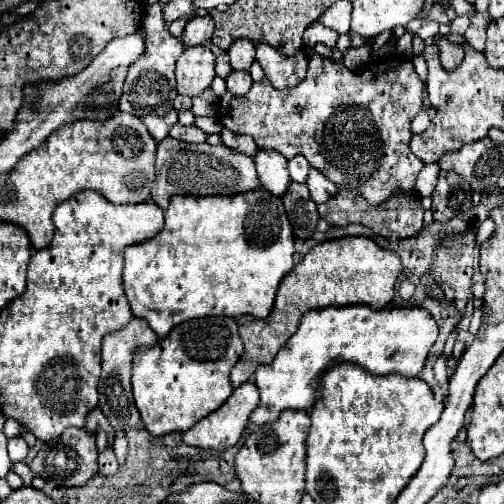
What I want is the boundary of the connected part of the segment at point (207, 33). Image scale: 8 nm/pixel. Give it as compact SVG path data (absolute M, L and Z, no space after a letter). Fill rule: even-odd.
M211 16L191 18L187 22L185 32L183 32L181 38L183 38L185 46L199 46L199 44L205 44L207 40L211 40L213 30L215 30L215 24L213 24L213 18Z

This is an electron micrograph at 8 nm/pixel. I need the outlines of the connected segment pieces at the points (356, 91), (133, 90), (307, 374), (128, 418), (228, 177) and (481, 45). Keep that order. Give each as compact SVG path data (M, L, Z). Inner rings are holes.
M313 54L309 58L307 78L287 90L277 90L269 84L267 78L261 82L253 82L247 96L229 96L225 92L217 100L215 118L235 134L247 134L255 140L261 150L277 150L287 160L301 154L313 168L319 168L335 186L339 188L355 188L367 202L373 206L383 204L391 198L395 188L413 190L417 174L423 168L423 162L413 156L409 150L411 120L423 106L423 82L417 76L413 62L403 56L391 56L379 62L371 62L355 72L347 70L343 62L335 62Z
M151 4L147 8L145 20L143 20L143 38L145 38L145 52L137 62L131 64L127 72L127 80L123 84L123 96L119 100L119 110L133 116L141 116L141 118L147 114L163 116L173 108L173 100L177 96L175 62L183 54L185 46L179 38L171 36L171 32L163 24L161 4Z
M351 304L351 306L329 306L323 310L309 310L299 324L299 330L287 340L287 344L279 350L275 360L271 364L259 366L255 372L255 384L261 394L259 406L251 414L251 422L255 424L267 424L275 422L281 412L285 410L305 410L309 412L313 406L313 400L317 396L321 376L327 372L329 366L337 364L339 360L353 360L353 364L361 366L363 370L371 374L403 374L403 376L419 376L419 372L425 368L431 344L437 340L439 326L433 320L433 316L421 308L421 306L403 306L403 308L383 308L383 310L371 310L363 304Z
M131 318L127 326L123 326L117 332L109 332L109 336L103 336L103 370L101 370L101 380L99 380L99 408L107 416L111 428L115 432L125 432L127 428L139 426L141 416L133 404L133 392L131 392L131 362L133 362L133 352L137 348L153 346L157 342L157 334L149 328L149 324L141 318Z
M165 138L157 144L157 180L153 184L151 198L163 210L169 206L171 196L191 194L191 196L209 196L209 194L237 194L259 188L261 182L255 172L253 158L241 156L239 152L219 144L185 144L173 138Z
M469 26L467 32L465 32L465 40L471 48L483 52L485 50L485 30L483 28L475 28L475 26Z

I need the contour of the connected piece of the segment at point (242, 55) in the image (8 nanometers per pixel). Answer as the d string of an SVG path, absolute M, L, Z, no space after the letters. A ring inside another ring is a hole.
M239 38L231 44L229 56L233 70L249 70L255 62L255 44L251 44L251 40L247 38Z

